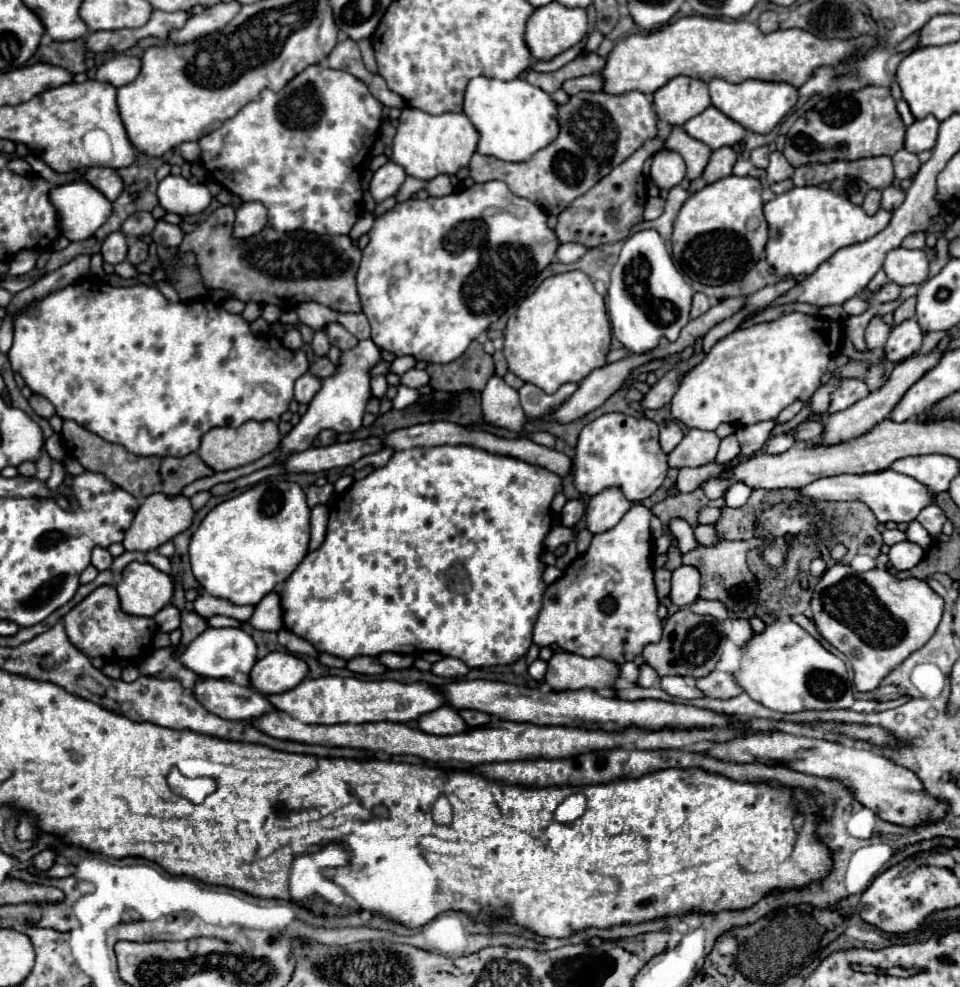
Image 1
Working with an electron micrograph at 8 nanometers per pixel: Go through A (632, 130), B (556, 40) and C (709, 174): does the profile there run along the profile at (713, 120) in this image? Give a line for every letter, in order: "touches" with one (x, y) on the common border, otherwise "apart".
A: apart
B: apart
C: touches (722, 147)

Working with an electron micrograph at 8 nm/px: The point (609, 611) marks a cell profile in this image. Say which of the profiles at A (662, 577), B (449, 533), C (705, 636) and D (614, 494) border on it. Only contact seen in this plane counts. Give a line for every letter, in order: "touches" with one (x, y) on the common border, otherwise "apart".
A: touches (655, 584)
B: touches (538, 614)
C: touches (654, 642)
D: touches (616, 523)

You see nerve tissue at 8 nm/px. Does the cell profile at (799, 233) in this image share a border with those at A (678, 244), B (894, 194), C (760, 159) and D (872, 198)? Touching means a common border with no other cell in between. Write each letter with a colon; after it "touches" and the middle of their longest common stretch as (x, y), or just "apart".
A: touches (768, 229)
B: touches (886, 209)
C: apart
D: touches (867, 212)

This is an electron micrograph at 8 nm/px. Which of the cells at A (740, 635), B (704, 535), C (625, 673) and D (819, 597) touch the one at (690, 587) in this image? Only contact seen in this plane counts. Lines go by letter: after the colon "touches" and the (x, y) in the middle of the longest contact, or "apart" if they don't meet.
A: apart
B: apart
C: apart
D: apart

